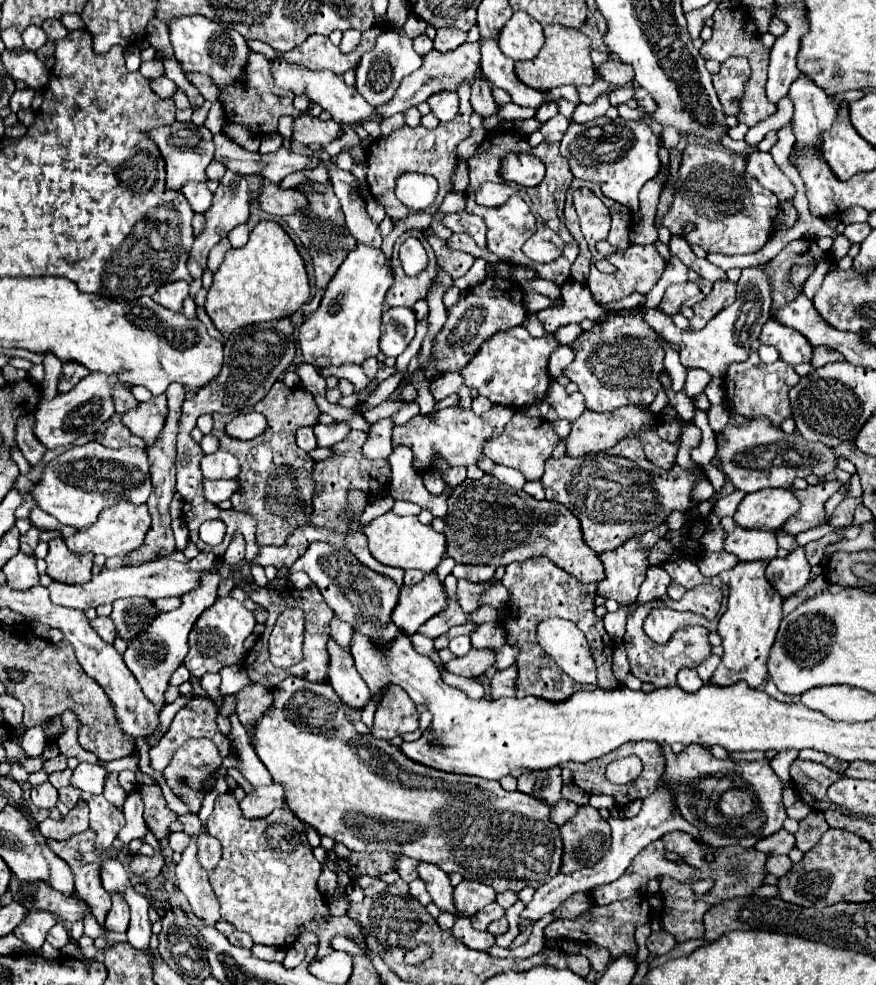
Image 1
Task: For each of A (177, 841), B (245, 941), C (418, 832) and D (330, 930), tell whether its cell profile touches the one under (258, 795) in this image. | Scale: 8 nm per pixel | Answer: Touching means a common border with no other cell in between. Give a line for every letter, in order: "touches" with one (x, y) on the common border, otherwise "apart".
A: apart
B: apart
C: touches (283, 791)
D: touches (258, 817)

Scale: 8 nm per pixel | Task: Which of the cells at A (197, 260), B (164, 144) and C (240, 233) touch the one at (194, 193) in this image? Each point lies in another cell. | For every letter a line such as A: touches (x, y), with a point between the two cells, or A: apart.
A: touches (211, 203)
B: touches (191, 181)
C: apart

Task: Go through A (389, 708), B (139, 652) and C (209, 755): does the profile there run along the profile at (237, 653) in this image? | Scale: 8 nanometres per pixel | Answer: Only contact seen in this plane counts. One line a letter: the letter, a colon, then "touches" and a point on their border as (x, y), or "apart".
A: apart
B: touches (194, 624)
C: apart

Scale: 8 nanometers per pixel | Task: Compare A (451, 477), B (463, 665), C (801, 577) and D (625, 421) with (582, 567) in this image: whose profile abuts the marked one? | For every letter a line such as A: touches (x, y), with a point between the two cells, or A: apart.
A: touches (460, 482)
B: apart
C: apart
D: apart

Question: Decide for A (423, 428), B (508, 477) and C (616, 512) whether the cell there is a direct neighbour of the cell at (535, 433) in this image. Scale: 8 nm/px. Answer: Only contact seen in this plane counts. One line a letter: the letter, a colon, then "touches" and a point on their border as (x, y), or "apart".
A: touches (499, 434)
B: touches (515, 469)
C: touches (543, 468)

